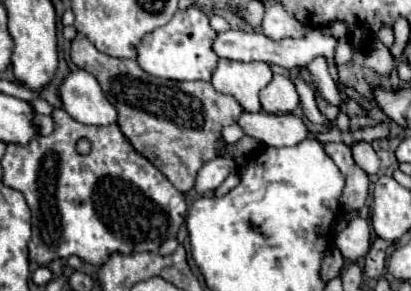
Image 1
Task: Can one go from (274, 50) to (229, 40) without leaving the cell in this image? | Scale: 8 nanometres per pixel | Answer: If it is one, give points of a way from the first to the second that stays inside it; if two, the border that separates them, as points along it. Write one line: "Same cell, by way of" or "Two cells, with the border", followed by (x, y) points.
Same cell, by way of (251, 42)

